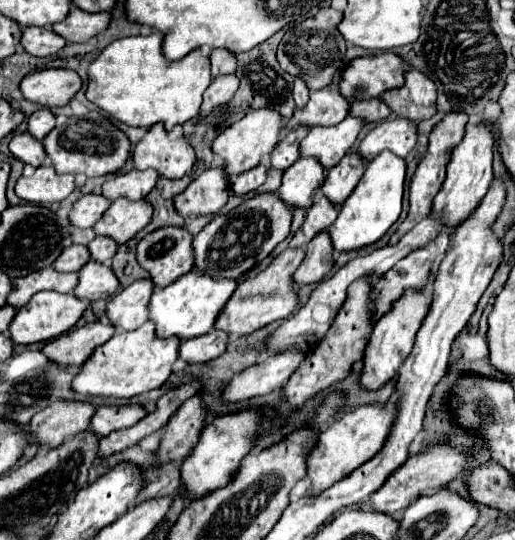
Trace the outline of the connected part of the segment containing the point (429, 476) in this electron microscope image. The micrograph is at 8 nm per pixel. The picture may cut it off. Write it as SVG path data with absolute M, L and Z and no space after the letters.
M435 443L431 445L429 451L419 453L419 455L411 455L399 469L395 469L395 473L391 473L387 477L387 481L383 483L381 489L377 489L369 503L371 509L379 511L379 513L387 513L387 515L399 515L403 513L423 491L437 491L439 487L443 487L445 483L449 483L451 479L455 479L457 475L463 473L463 465L467 463L467 457L457 453L455 449L451 449L447 443Z

